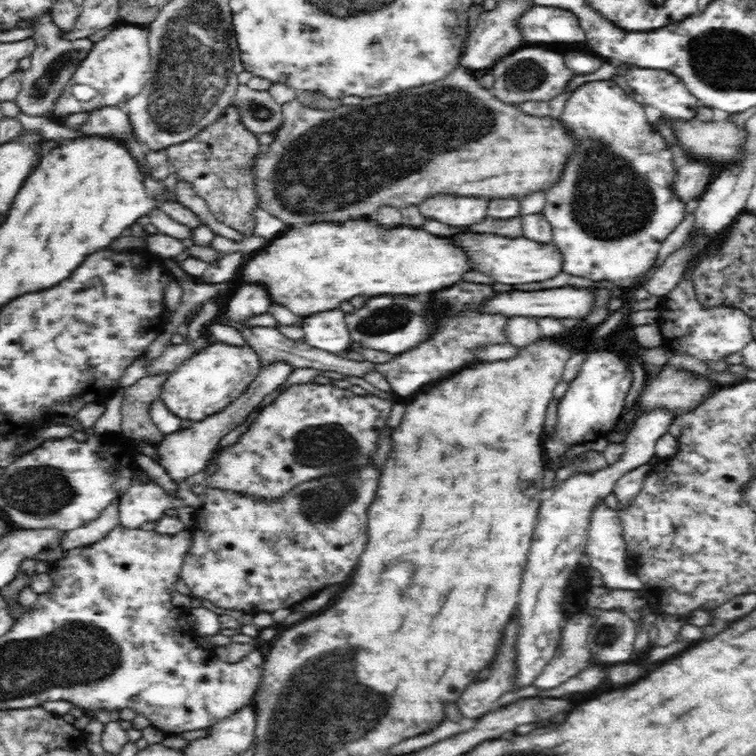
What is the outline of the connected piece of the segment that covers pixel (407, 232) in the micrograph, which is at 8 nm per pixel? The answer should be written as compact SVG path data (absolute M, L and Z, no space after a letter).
M322 222L316 226L304 226L304 230L296 230L296 234L286 234L268 244L270 246L252 256L240 268L238 280L244 286L262 286L274 304L284 306L303 319L338 310L344 302L350 302L356 296L366 296L366 300L372 300L376 296L416 296L436 292L444 286L460 282L462 272L468 270L468 266L464 266L464 258L460 258L460 254L456 254L456 250L452 250L444 238L404 226L400 226L396 234L388 234L388 238L380 238L378 230L370 228L368 222L352 222L352 226L332 226Z

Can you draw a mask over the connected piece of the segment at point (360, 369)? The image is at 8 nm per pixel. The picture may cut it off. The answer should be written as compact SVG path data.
M252 327L241 331L247 339L247 344L258 355L260 361L260 371L262 369L271 367L272 365L288 365L294 369L296 368L316 368L322 371L333 370L343 373L344 375L354 375L363 377L364 372L370 368L371 363L367 361L351 361L344 359L338 355L329 353L328 351L310 346L303 340L293 340L282 335L277 328L274 327Z

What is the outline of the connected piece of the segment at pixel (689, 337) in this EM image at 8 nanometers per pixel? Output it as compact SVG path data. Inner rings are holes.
M688 268L674 290L662 297L658 308L658 325L665 338L664 348L667 346L673 350L689 353L716 370L723 371L727 364L722 361L722 358L742 350L748 342L754 340L752 331L750 331L752 319L739 308L704 309L698 302L690 277L691 270L692 268ZM710 358L712 362L707 362Z

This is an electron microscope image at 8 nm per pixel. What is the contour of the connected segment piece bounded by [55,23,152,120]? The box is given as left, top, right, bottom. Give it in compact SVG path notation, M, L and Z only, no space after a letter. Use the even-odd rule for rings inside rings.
M121 23L100 42L96 42L94 50L80 63L71 80L72 84L91 86L96 90L96 94L88 102L80 102L73 94L72 85L68 86L55 112L58 120L69 114L91 112L108 106L121 106L140 95L148 80L152 78L148 32L147 26Z

